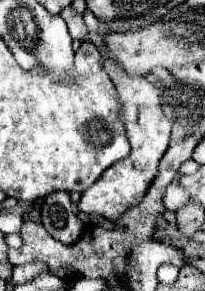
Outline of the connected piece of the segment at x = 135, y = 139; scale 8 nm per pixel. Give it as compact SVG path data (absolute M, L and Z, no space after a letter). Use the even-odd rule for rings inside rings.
M110 58L104 60L104 68L118 88L118 94L120 94L120 100L124 106L122 120L126 126L128 140L132 144L132 152L126 160L112 164L100 176L100 180L96 184L92 184L86 192L82 192L78 208L80 208L80 212L100 214L100 216L116 222L130 206L134 206L142 200L142 196L148 192L152 180L156 178L158 162L162 160L162 156L170 144L172 122L162 112L158 88L154 84L150 84L144 76L130 76L128 72L122 72L122 68L118 68L118 64L114 64L114 60L110 60ZM122 90L124 90L124 94L122 94Z

